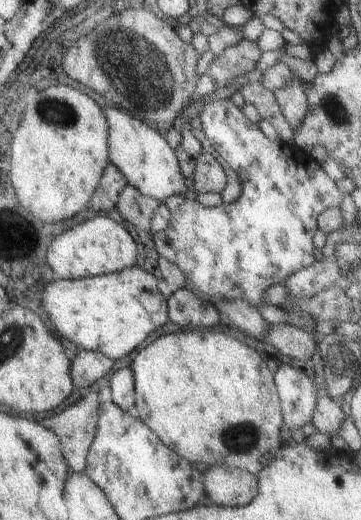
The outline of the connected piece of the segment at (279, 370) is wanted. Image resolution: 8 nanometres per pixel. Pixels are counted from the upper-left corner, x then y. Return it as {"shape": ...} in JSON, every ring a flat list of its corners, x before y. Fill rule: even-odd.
{"shape":[[285,363,278,365,273,372,273,383,276,394,279,396,283,423,289,428,302,427,311,419,313,410,315,409,315,402,321,392,318,384,304,373,302,365,299,364,292,367]]}

